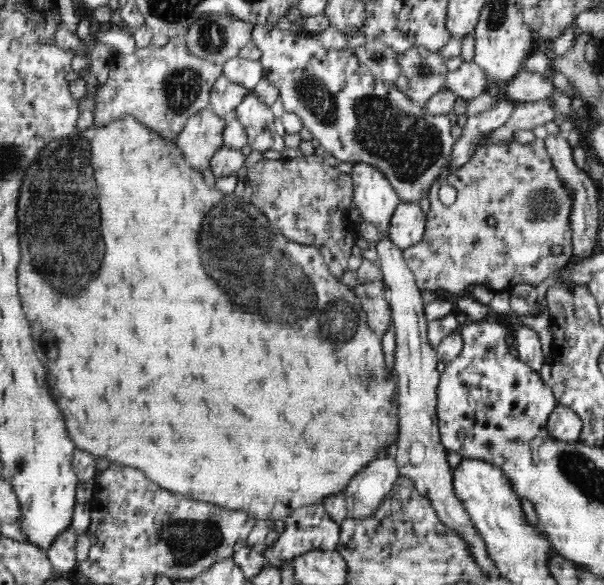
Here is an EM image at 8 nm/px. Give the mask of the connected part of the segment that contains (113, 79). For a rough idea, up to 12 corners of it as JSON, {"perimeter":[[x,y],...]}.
{"perimeter":[[185,35],[109,62],[95,124],[133,117],[169,142],[223,67]]}

